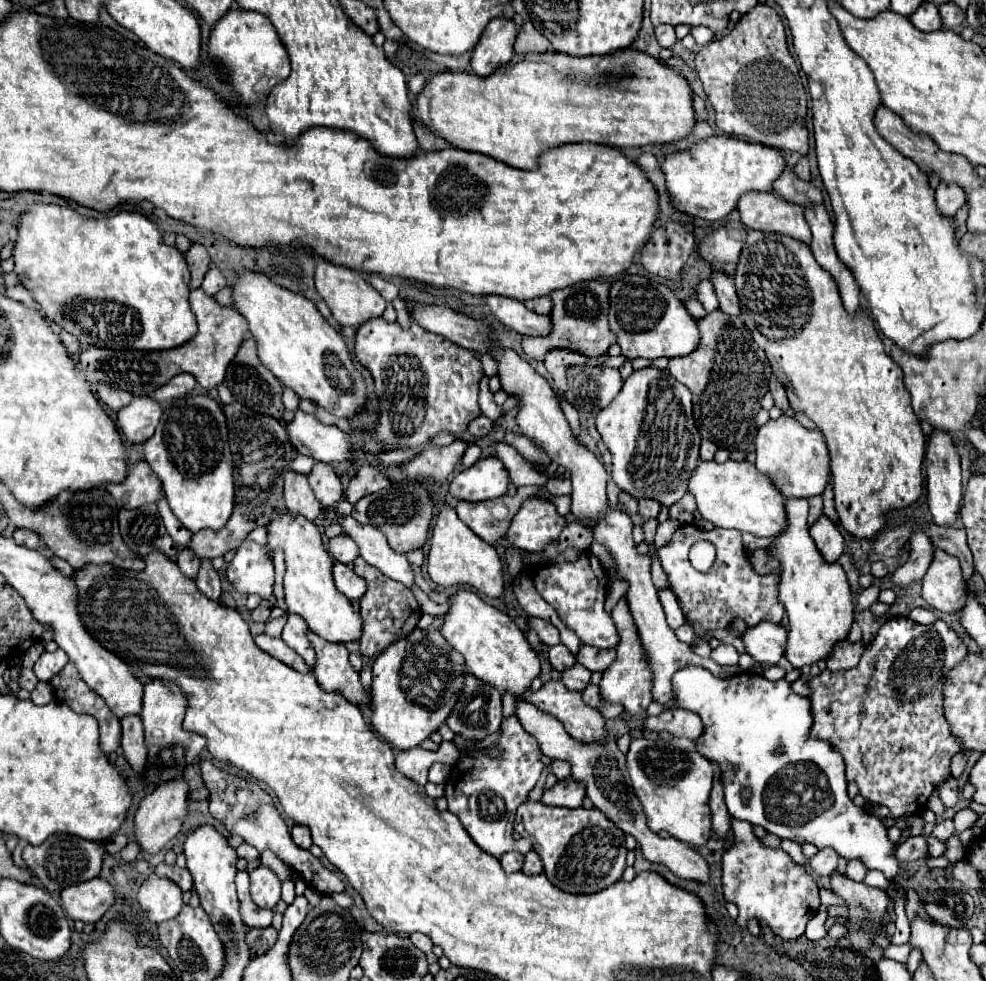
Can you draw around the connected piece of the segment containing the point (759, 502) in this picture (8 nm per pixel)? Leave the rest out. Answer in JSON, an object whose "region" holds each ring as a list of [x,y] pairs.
{"region":[[[700,460],[700,466],[690,478],[688,492],[696,498],[700,514],[718,528],[734,528],[766,538],[776,538],[786,530],[786,508],[782,492],[778,492],[774,480],[758,472],[758,468],[748,460],[726,460],[724,464],[714,460]]]}

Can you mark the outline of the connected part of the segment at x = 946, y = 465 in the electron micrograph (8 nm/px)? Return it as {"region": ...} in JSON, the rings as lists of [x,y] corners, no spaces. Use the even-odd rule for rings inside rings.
{"region":[[[936,428],[932,430],[932,434],[928,436],[924,466],[926,466],[926,482],[928,482],[928,506],[930,506],[932,518],[938,526],[952,526],[960,510],[962,484],[960,484],[960,454],[950,434]]]}

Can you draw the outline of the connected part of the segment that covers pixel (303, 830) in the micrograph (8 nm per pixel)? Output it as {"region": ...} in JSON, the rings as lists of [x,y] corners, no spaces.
{"region":[[[296,824],[292,828],[292,840],[300,846],[300,848],[310,848],[312,846],[312,836],[310,836],[310,830],[302,824]]]}

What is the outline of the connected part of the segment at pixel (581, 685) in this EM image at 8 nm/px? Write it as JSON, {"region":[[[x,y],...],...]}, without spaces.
{"region":[[[576,662],[572,668],[568,668],[568,670],[562,672],[562,684],[564,684],[568,690],[582,692],[582,690],[590,684],[590,670]]]}

